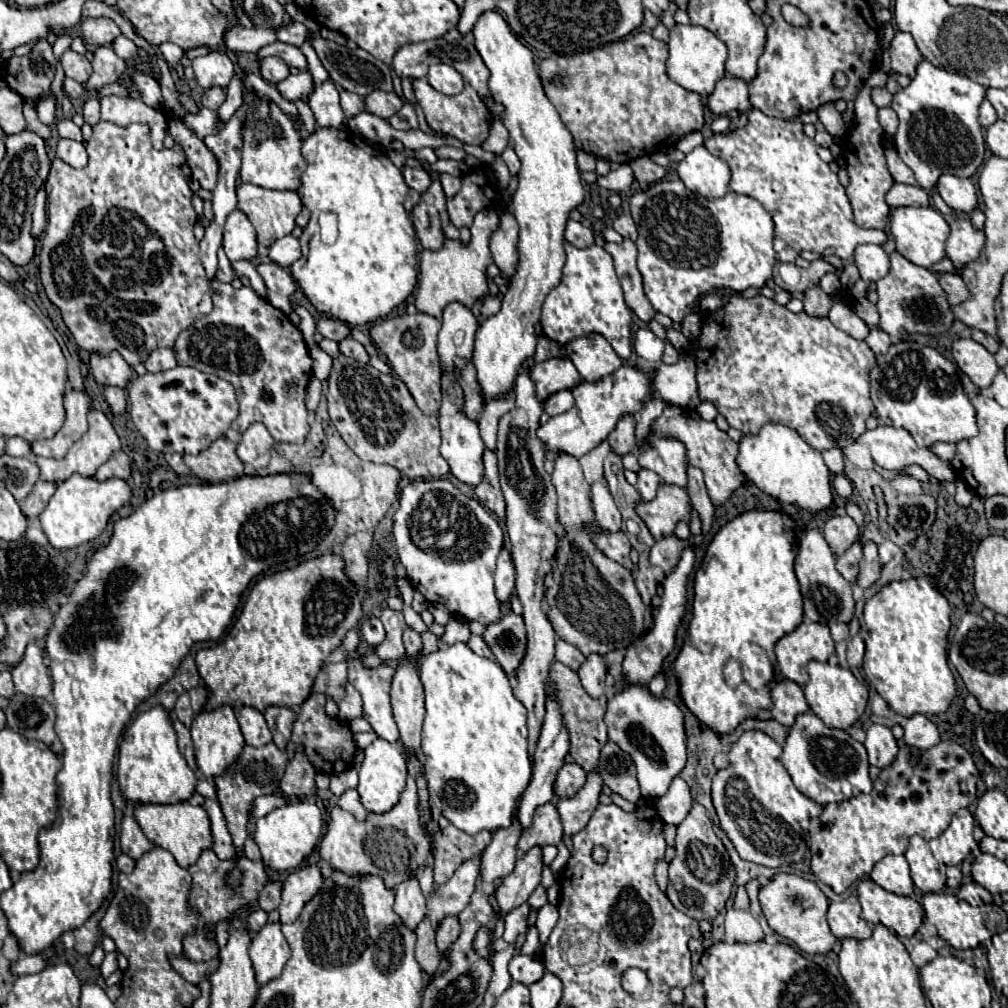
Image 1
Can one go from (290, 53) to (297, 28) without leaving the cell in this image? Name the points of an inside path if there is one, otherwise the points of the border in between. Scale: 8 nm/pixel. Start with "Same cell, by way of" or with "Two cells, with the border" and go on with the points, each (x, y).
Two cells, with the border (277, 40), (281, 41), (282, 43), (291, 43), (292, 45), (297, 45), (298, 47), (300, 47)

